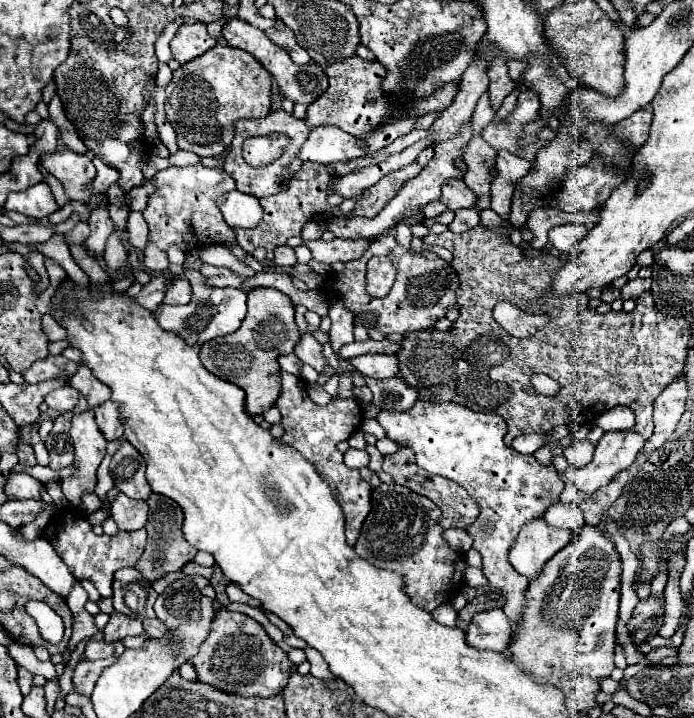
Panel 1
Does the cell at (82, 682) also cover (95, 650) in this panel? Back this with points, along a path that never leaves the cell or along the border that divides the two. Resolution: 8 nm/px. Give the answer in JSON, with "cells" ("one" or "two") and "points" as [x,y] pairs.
{"cells":"two","points":[[88,659],[95,661],[113,657],[114,646],[112,645],[112,643]]}

